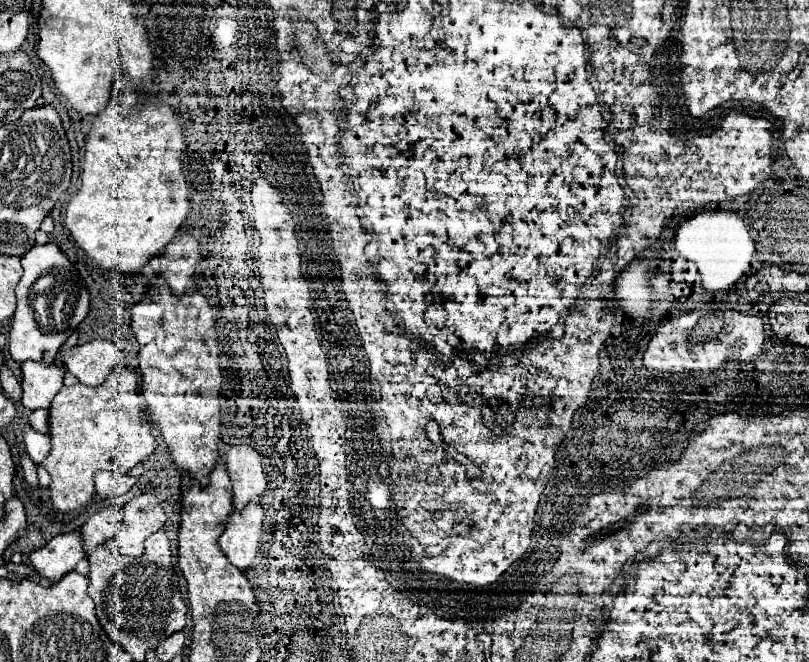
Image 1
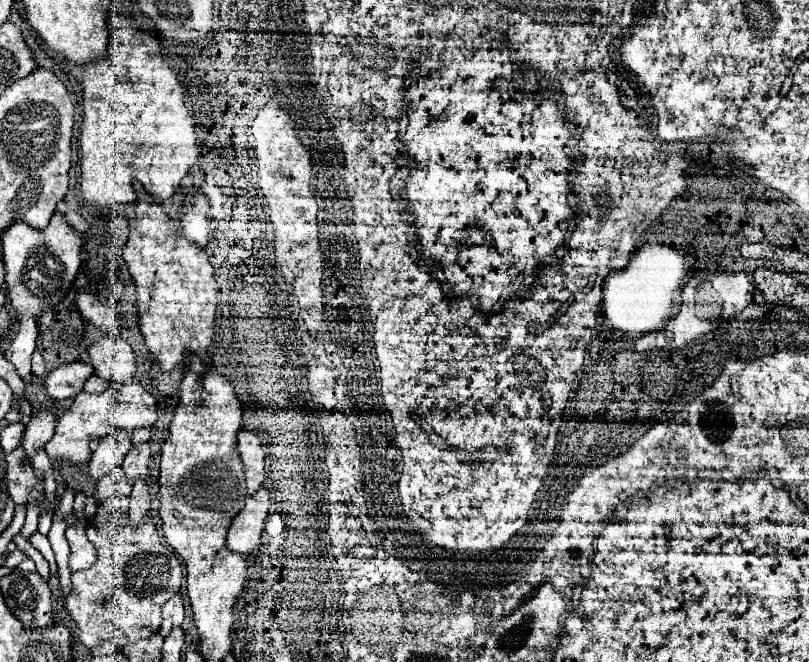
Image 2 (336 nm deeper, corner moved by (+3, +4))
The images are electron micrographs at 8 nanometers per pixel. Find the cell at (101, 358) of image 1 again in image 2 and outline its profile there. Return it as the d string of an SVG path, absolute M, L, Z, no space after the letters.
M104 337L88 349L94 373L106 381L128 383L136 371L136 359L130 345L122 339Z

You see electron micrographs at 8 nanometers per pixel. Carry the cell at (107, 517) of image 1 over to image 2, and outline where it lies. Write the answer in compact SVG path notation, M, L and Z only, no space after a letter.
M144 443L144 445L128 451L122 467L124 467L126 479L130 481L130 485L134 485L136 479L140 479L140 477L144 477L148 473L148 459L150 459L150 447L148 447L148 443Z

